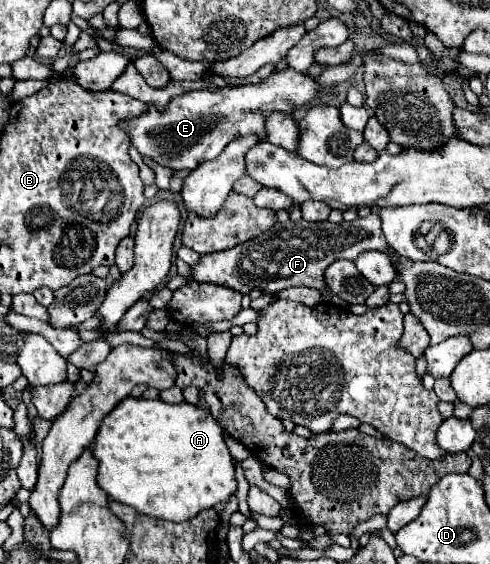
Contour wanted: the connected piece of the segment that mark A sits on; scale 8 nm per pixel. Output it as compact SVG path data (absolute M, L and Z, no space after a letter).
M125 399L101 423L93 455L99 461L97 483L109 499L137 509L139 513L173 523L189 521L203 509L229 501L237 491L233 457L225 443L225 429L209 411L191 403L165 403L161 399Z

